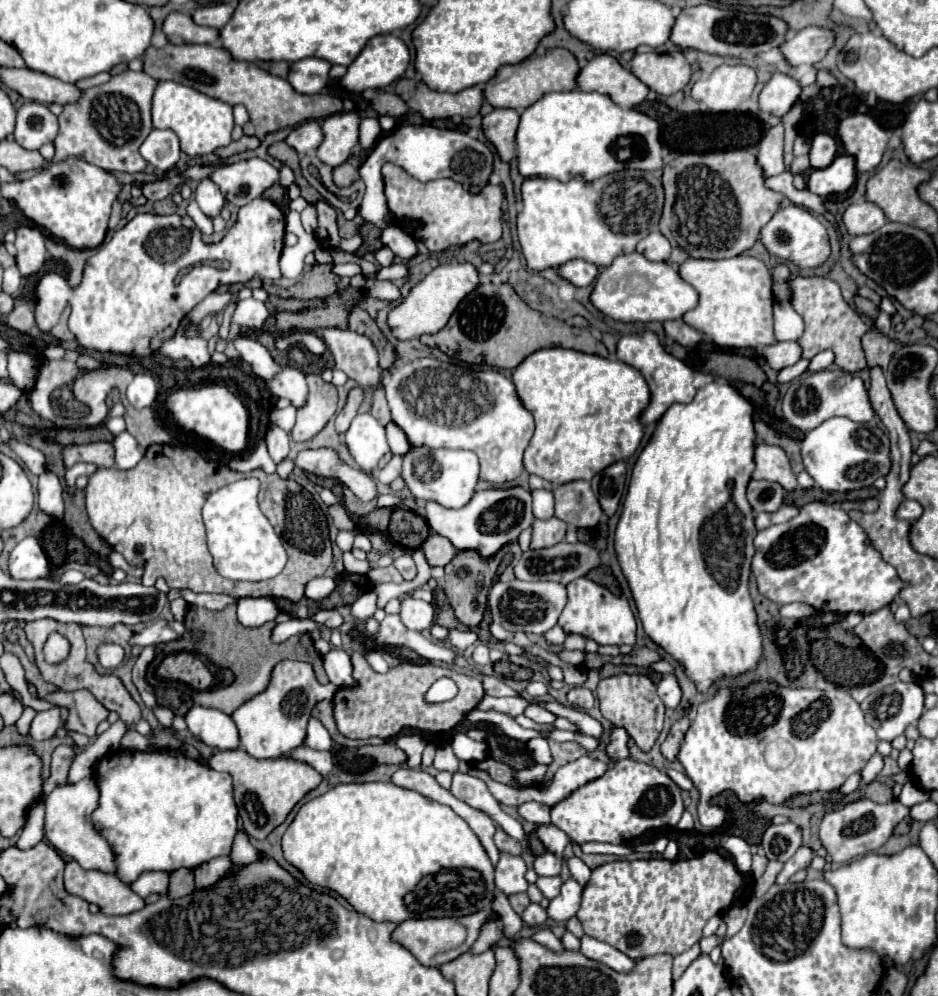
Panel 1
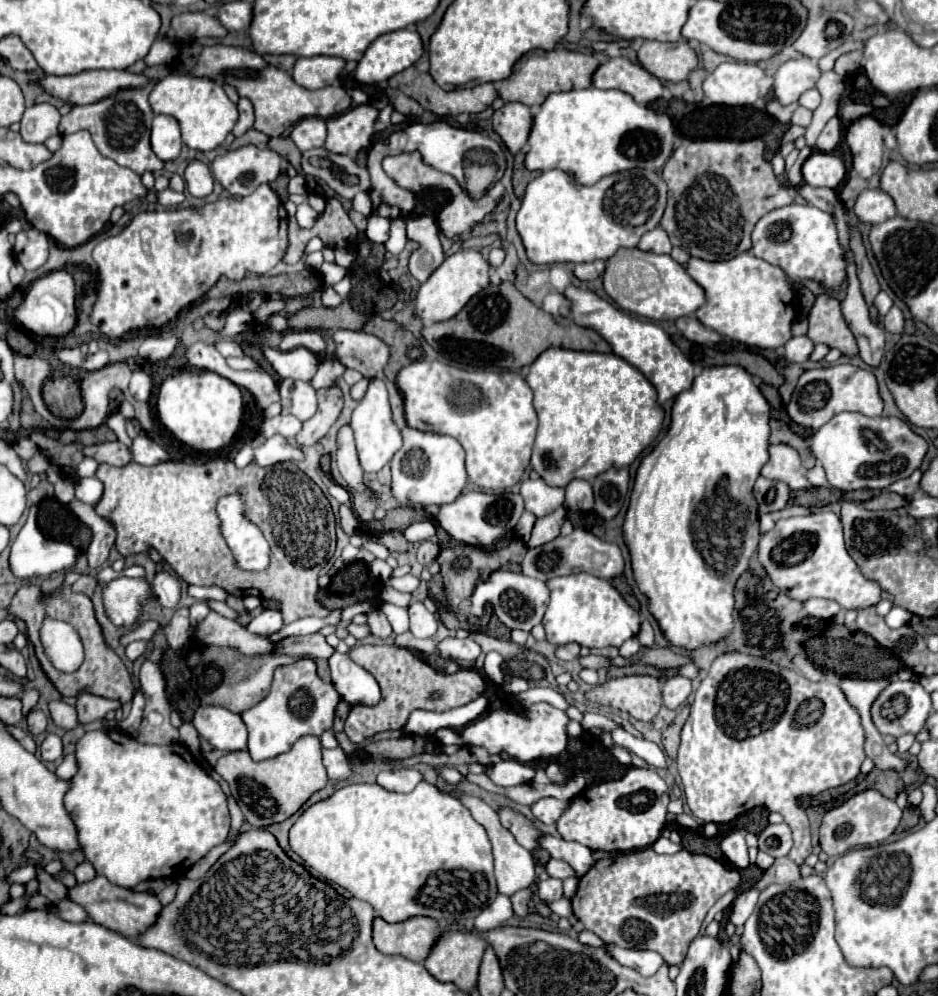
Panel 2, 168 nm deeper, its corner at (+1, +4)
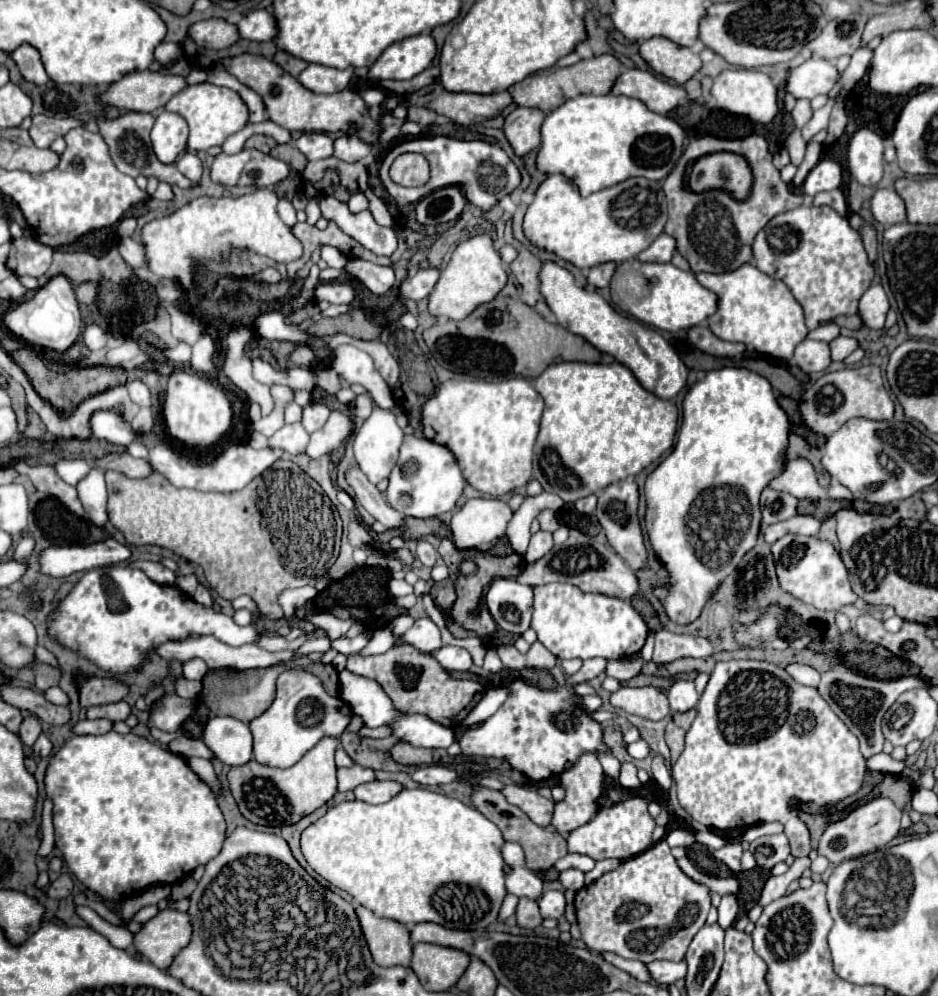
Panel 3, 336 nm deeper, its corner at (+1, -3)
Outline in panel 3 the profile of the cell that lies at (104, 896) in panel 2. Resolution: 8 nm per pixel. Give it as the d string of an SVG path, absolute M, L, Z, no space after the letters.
M163 909L135 933L133 947L157 969L167 971L175 955L191 941L191 919L177 909Z

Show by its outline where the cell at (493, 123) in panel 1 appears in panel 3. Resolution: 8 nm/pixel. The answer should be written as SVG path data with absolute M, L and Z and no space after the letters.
M517 107L513 113L505 117L503 131L513 147L513 151L521 157L541 145L541 125L545 113L541 109Z

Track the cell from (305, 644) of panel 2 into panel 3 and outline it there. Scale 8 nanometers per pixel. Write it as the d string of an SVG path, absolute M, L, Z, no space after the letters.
M197 637L197 639L187 639L185 643L163 643L163 647L159 647L157 655L161 655L163 659L175 659L179 663L187 663L195 657L203 659L207 663L209 669L237 669L237 671L245 671L245 669L253 669L253 667L269 667L281 661L291 661L293 659L293 651L281 651L281 653L269 653L259 649L257 645L241 645L241 647L231 647L219 639L211 639L209 637Z

